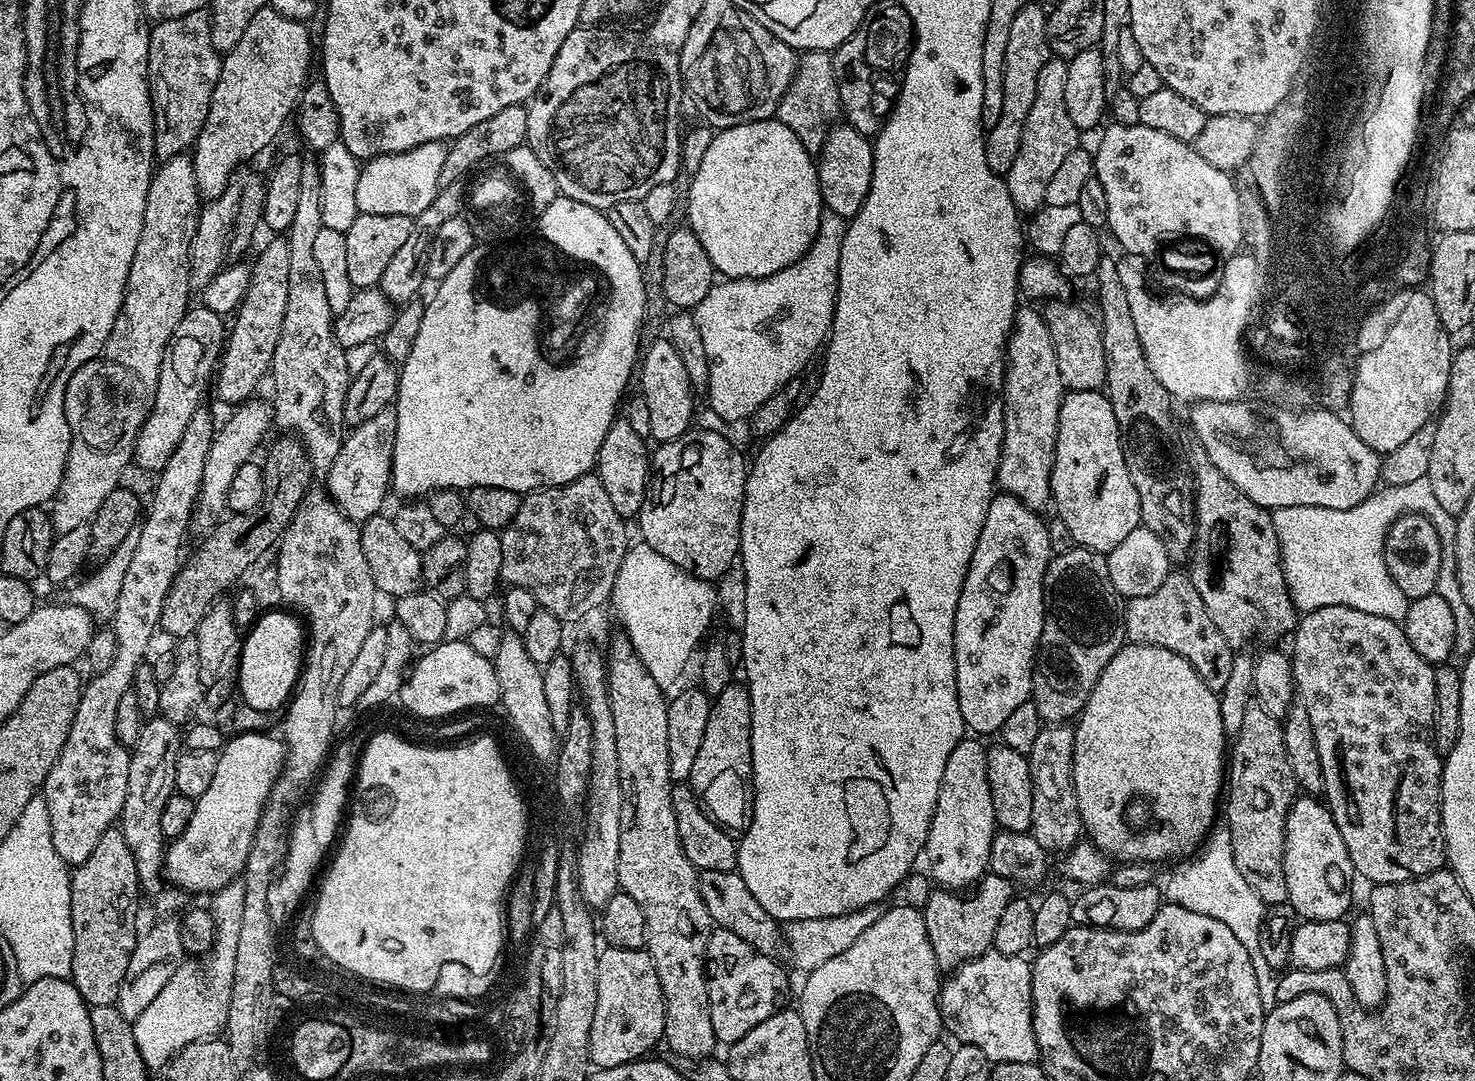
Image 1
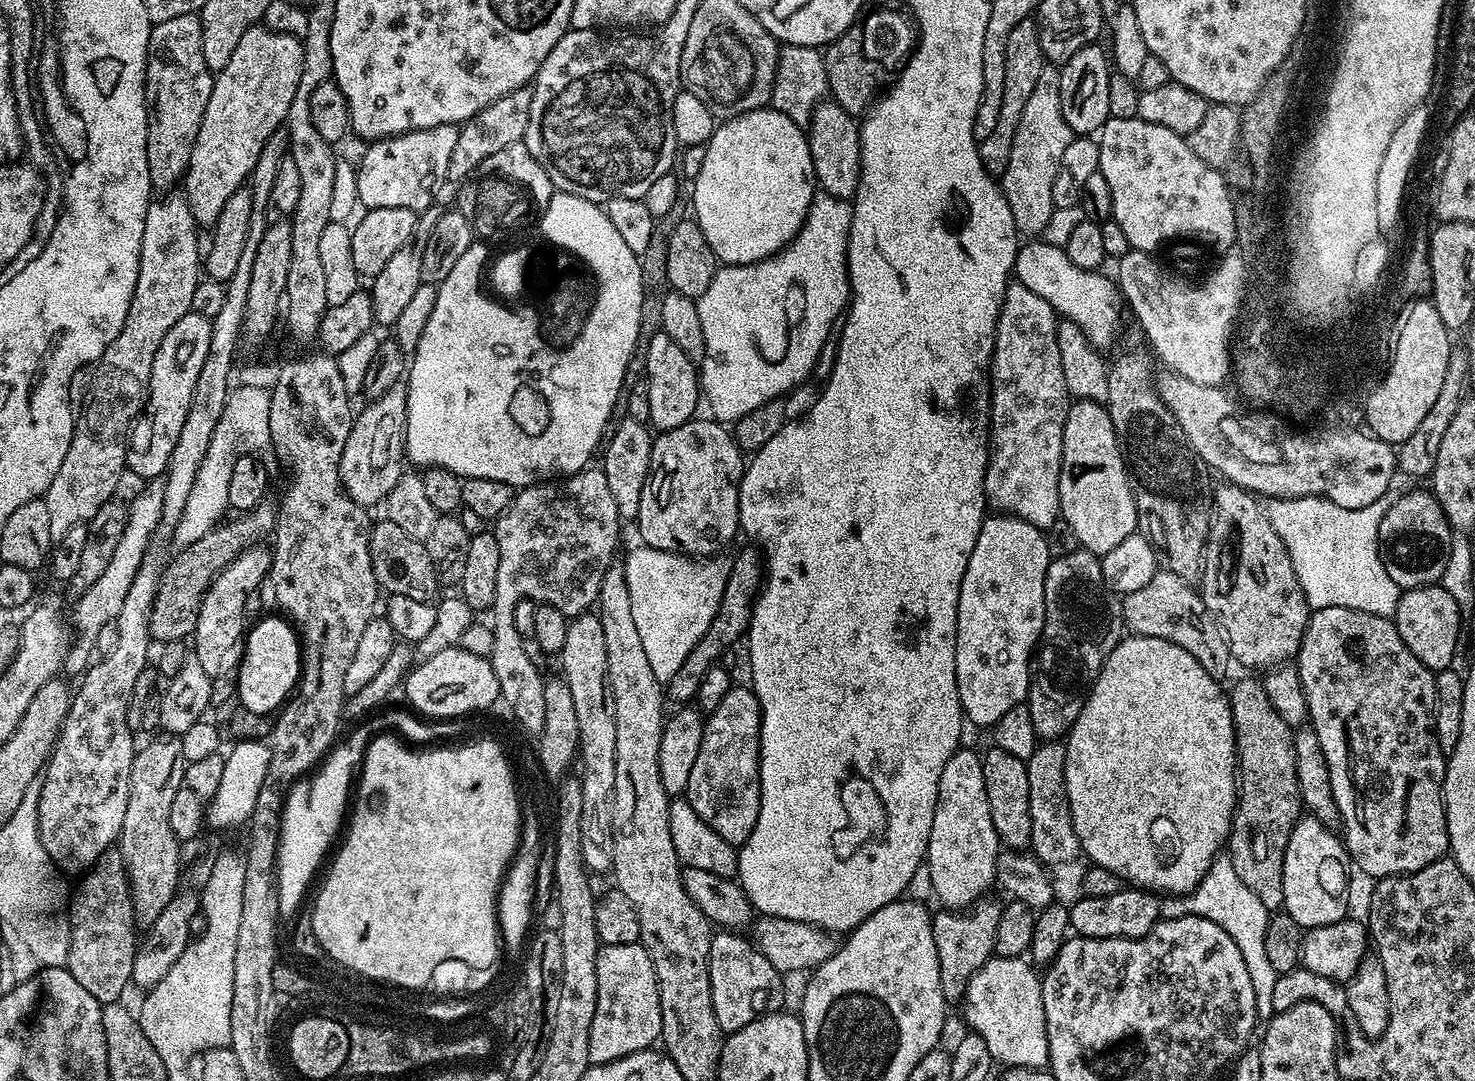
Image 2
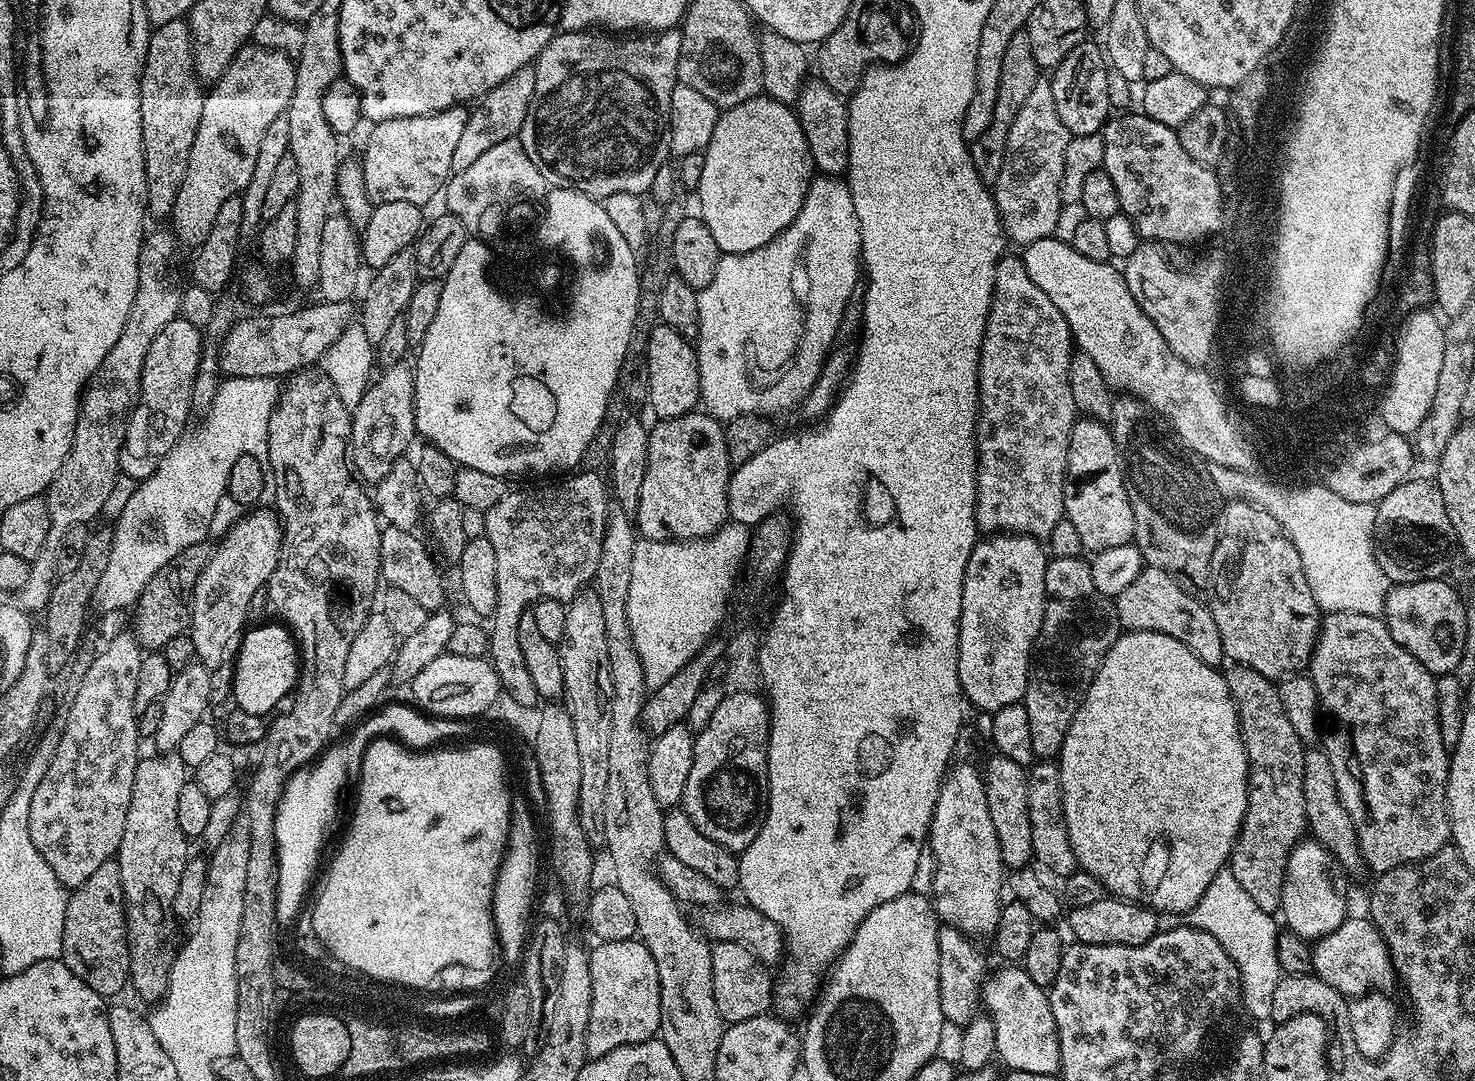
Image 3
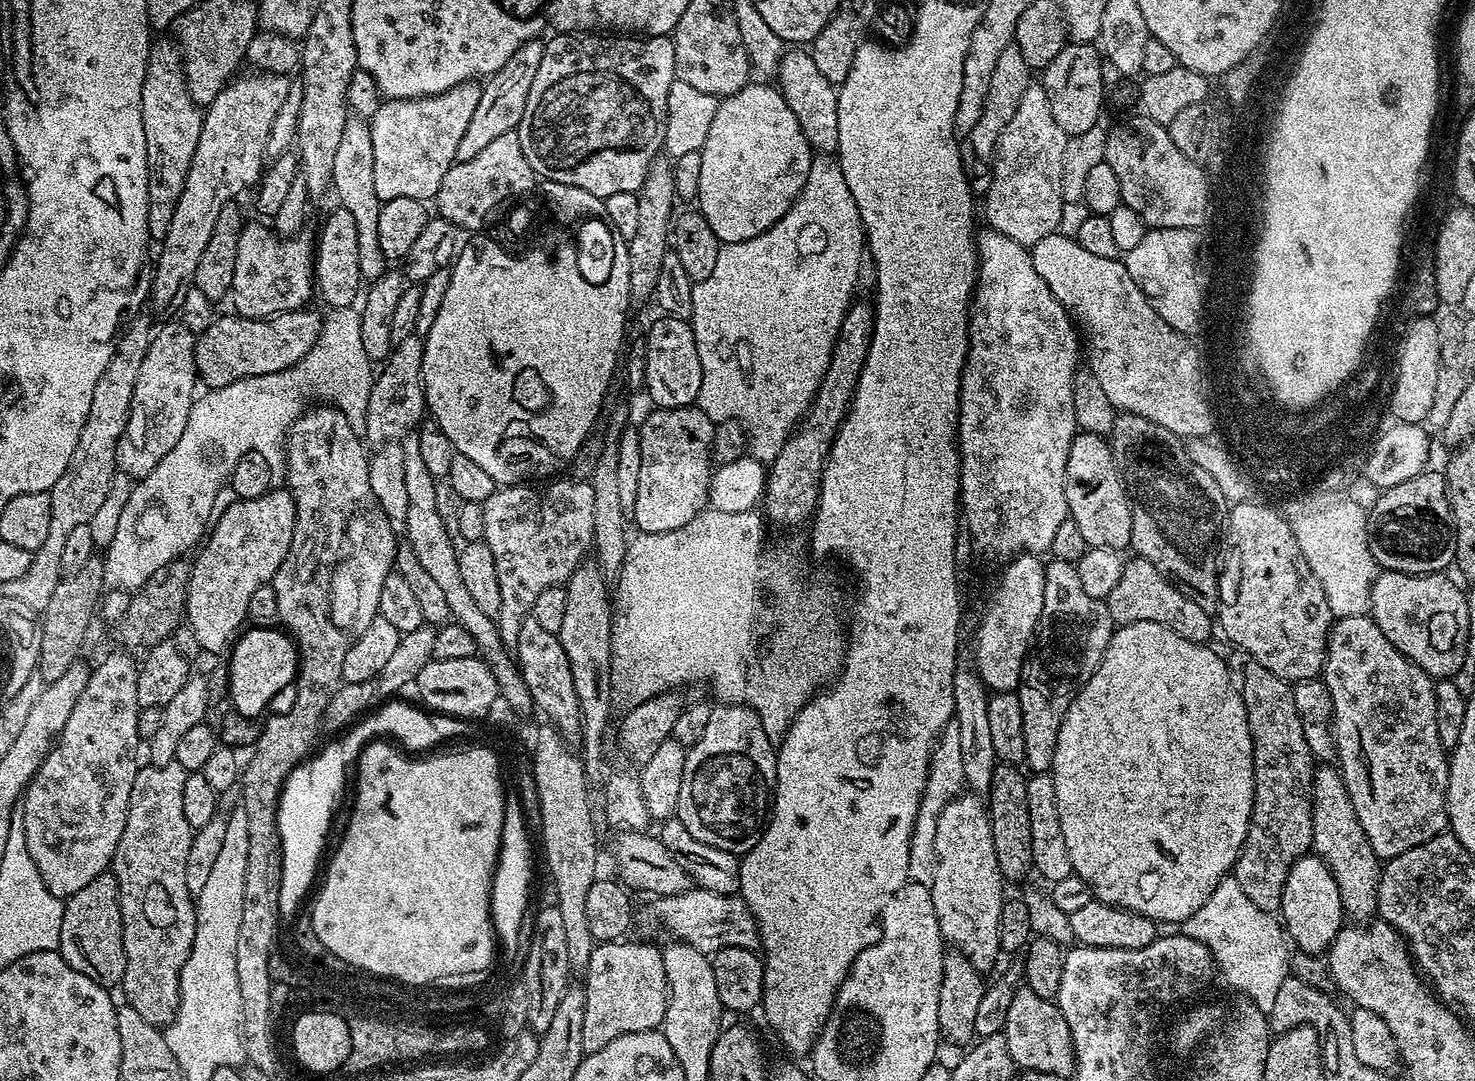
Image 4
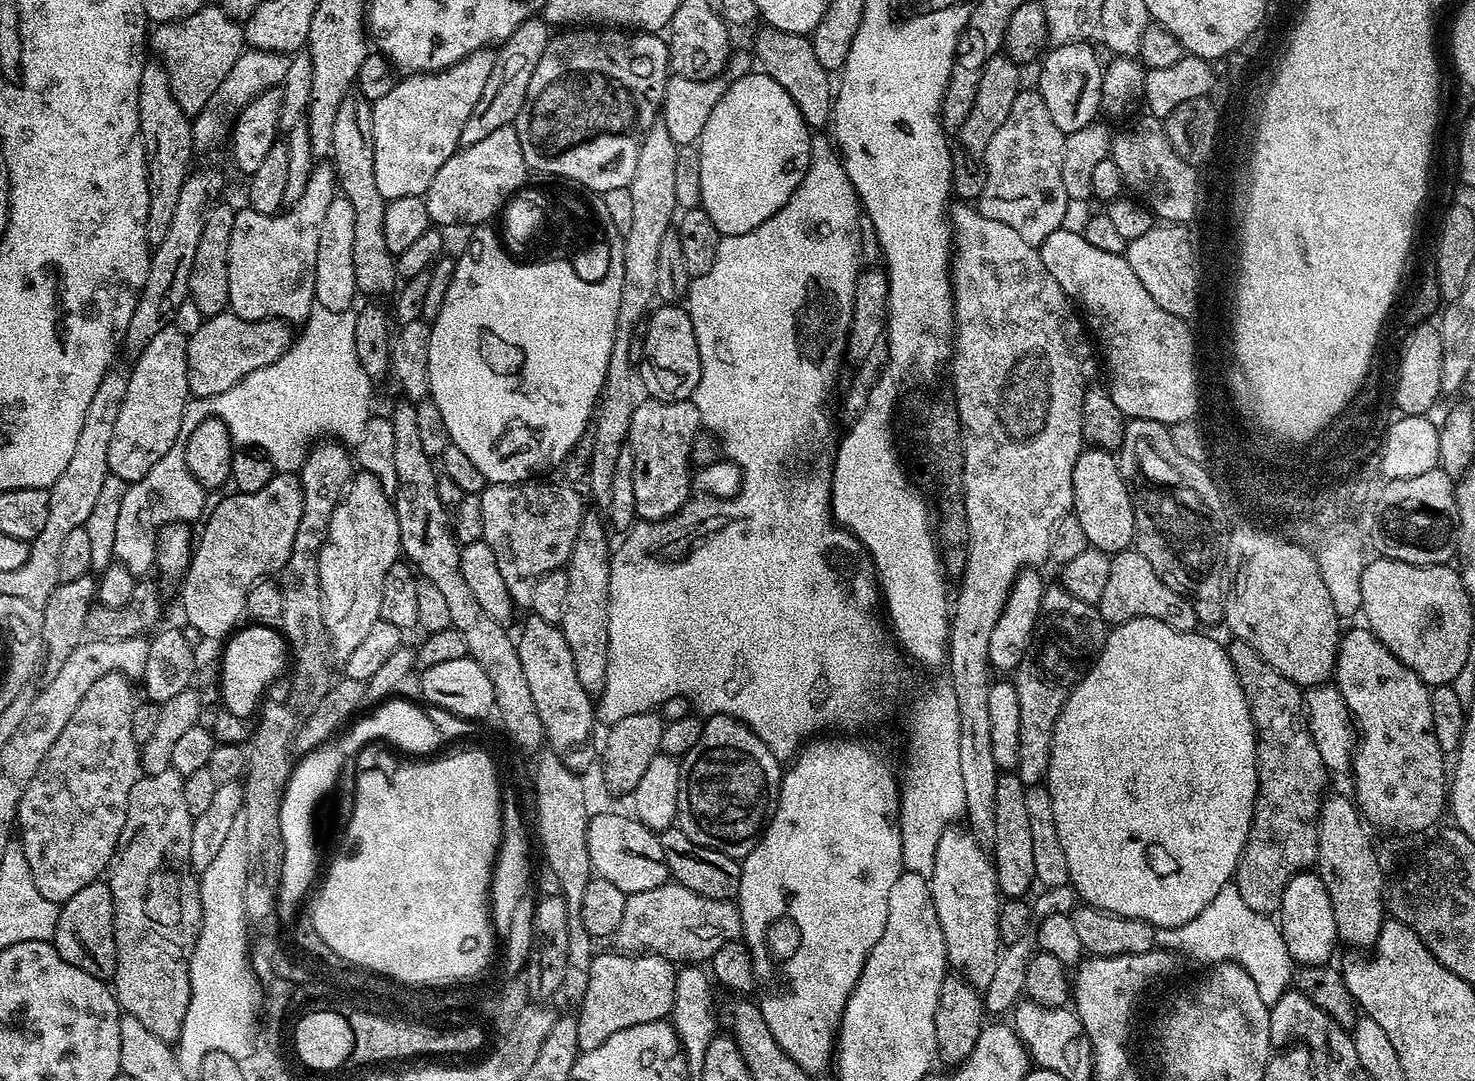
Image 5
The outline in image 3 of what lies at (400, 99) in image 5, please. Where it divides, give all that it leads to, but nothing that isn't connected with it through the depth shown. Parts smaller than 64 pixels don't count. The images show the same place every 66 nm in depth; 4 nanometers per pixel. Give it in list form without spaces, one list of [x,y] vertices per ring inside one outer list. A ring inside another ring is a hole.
[[[447,108],[425,116],[381,120],[371,125],[372,133],[364,144],[364,177],[368,198],[373,205],[382,202],[414,202],[427,206],[441,195],[452,175],[454,150],[466,127],[469,109]]]

